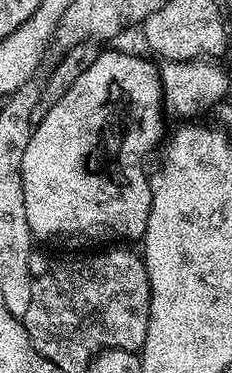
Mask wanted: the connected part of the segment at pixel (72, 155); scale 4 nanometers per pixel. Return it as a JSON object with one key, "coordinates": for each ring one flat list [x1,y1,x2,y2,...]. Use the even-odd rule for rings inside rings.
{"coordinates":[[104,49,98,56,95,57,93,64,89,64,89,68,85,68,85,72,81,72,81,76,77,76,77,80,73,80,73,84,69,88,69,92,65,92,65,96,61,96,61,100,57,100,57,104,53,104,53,108,49,108,49,112,45,115,42,115,42,117,40,117,38,121,34,123,31,132,31,139,29,140,29,148,25,148,25,156,21,160,21,180,23,181,23,187,25,188,25,220,31,229,32,239,39,241,40,238,40,240,43,242,68,242,68,244,71,245,71,248,91,248,94,247,91,246,94,244,94,242,103,242,99,244,135,244,138,243,140,239,142,239,143,234,147,230,147,225,149,224,149,212,151,211,151,184,148,175,146,173,143,175,143,157,145,157,146,154,150,152,151,146,157,145,156,147,158,147,160,145,161,139,164,137,164,111,161,109,162,101,163,85,159,79,159,66,156,65,156,63,151,63,147,58,142,58,142,56,139,54,126,54,126,52,123,50]]}

